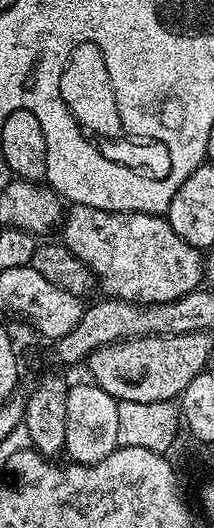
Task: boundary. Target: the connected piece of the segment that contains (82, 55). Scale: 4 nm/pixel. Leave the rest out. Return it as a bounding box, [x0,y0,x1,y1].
[60,42,123,137]

